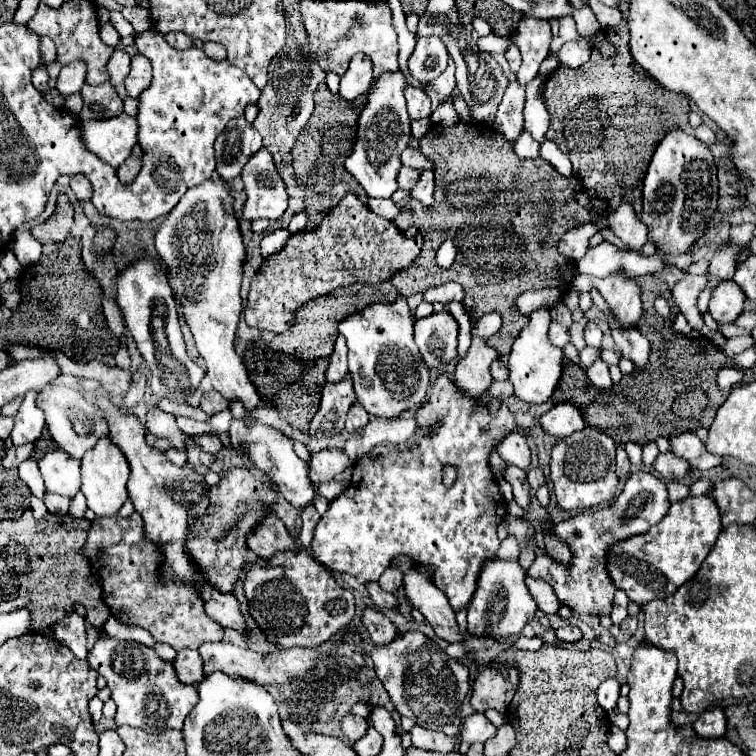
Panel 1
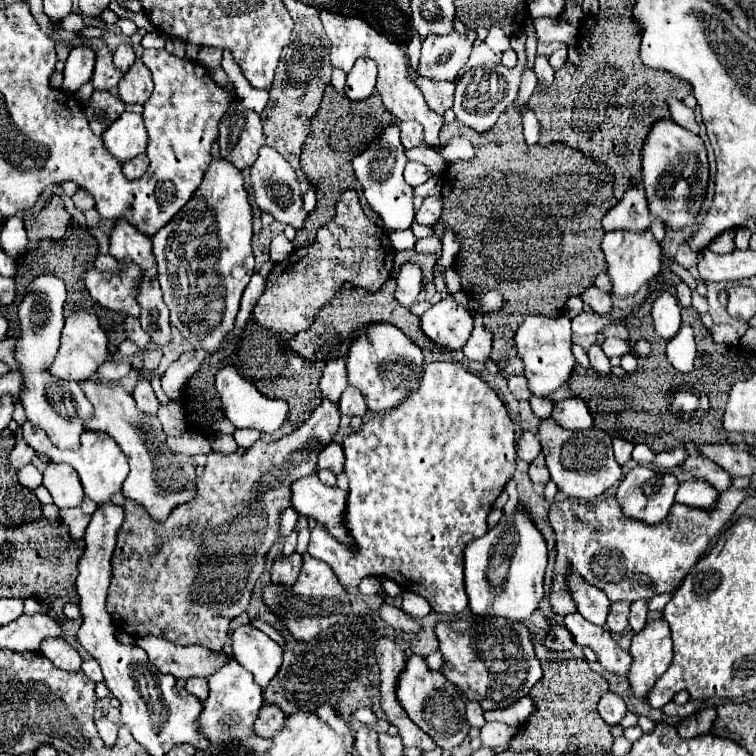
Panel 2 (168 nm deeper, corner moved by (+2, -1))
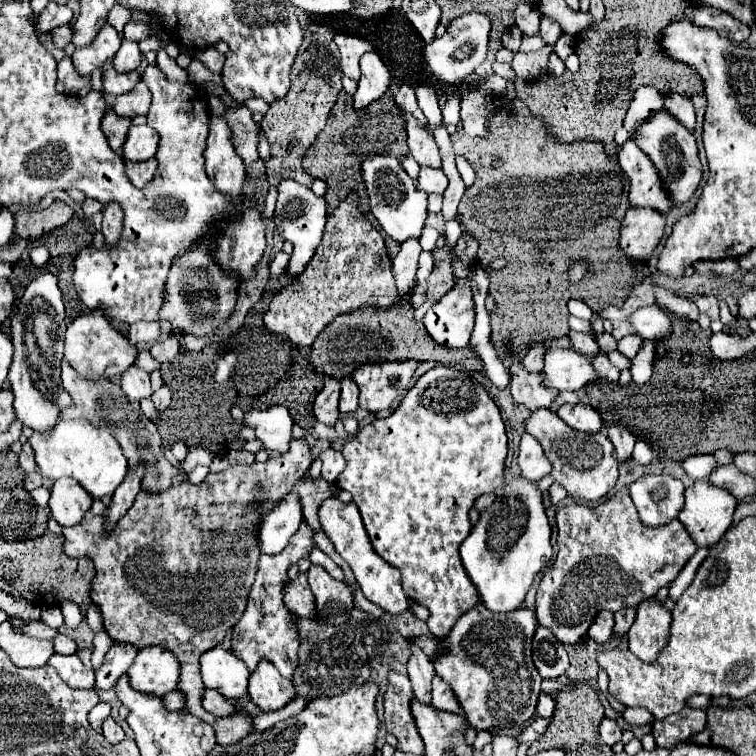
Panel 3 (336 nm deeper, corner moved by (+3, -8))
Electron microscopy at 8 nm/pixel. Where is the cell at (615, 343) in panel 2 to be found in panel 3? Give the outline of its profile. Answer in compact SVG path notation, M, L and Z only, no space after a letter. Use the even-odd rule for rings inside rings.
M627 335L621 341L617 341L617 351L627 359L633 359L635 353L641 349L641 345L643 345L643 339L639 339L637 335Z

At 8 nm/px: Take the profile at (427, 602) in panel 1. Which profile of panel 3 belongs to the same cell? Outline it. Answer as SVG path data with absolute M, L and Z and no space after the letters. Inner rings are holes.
M477 603L441 641L435 671L451 685L467 721L477 731L495 727L515 735L533 717L541 693L541 675L531 659L531 637L535 629L535 611L527 607L513 613L489 613L489 609Z

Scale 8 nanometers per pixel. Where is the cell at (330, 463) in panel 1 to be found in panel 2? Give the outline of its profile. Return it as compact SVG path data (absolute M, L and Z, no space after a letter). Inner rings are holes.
M330 442L328 446L322 448L318 454L318 466L324 470L330 470L334 474L340 474L344 470L344 450L338 442Z

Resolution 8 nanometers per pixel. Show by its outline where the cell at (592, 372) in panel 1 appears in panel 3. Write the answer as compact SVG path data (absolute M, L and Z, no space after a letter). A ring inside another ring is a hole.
M569 331L569 337L571 337L575 349L577 349L579 353L583 353L585 357L597 357L597 355L599 355L599 345L597 345L597 341L595 341L593 335Z

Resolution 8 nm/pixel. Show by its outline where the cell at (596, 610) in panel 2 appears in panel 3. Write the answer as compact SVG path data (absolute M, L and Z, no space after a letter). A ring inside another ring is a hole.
M599 611L589 627L589 637L597 643L609 641L613 635L613 613L611 611Z

